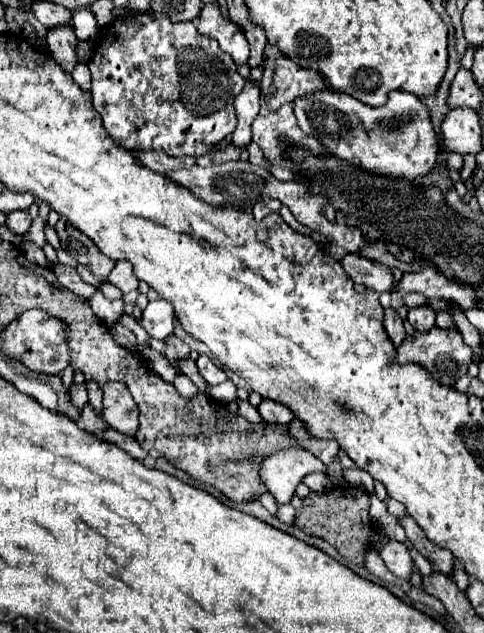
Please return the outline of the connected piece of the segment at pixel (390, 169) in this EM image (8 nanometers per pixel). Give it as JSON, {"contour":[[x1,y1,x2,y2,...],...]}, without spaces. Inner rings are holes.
{"contour":[[322,90,294,100,294,114,304,134,320,140,332,154,388,180,416,180,418,176,426,176,436,166,440,152,446,154,448,168,462,168,462,156,440,148,440,138,432,128,432,120,428,120,428,106,408,92,390,92,384,106,368,108,352,96,344,96,344,92]]}

